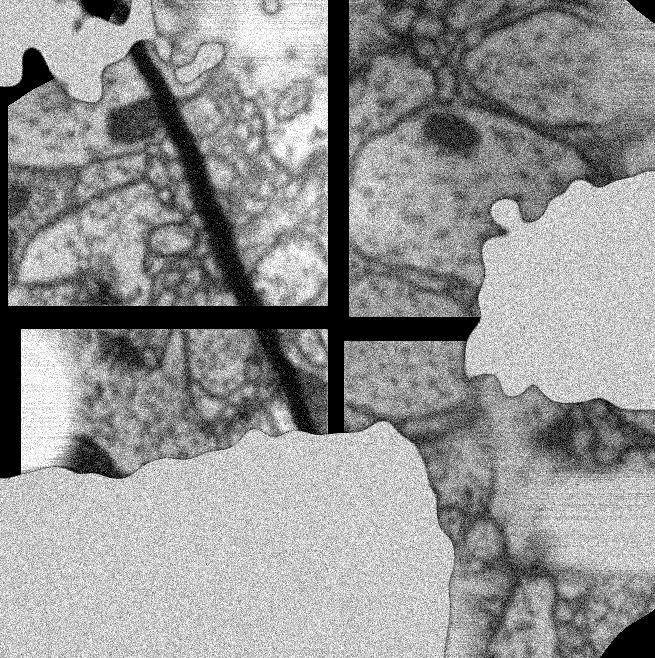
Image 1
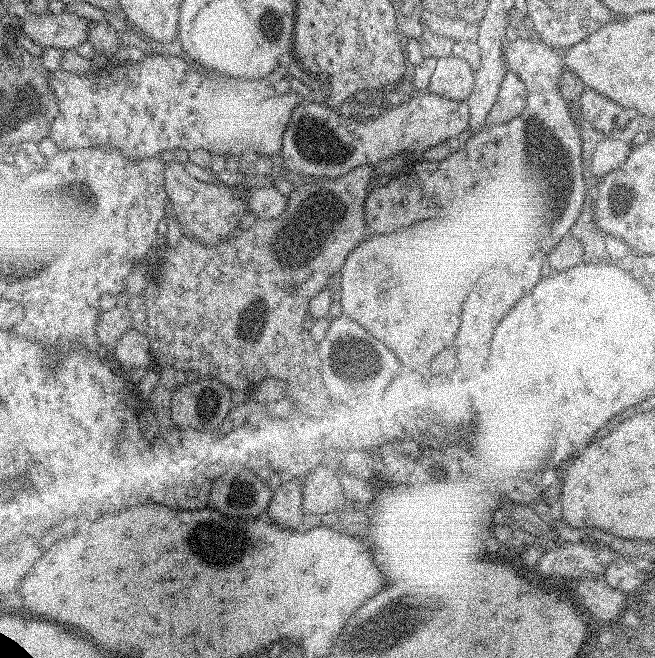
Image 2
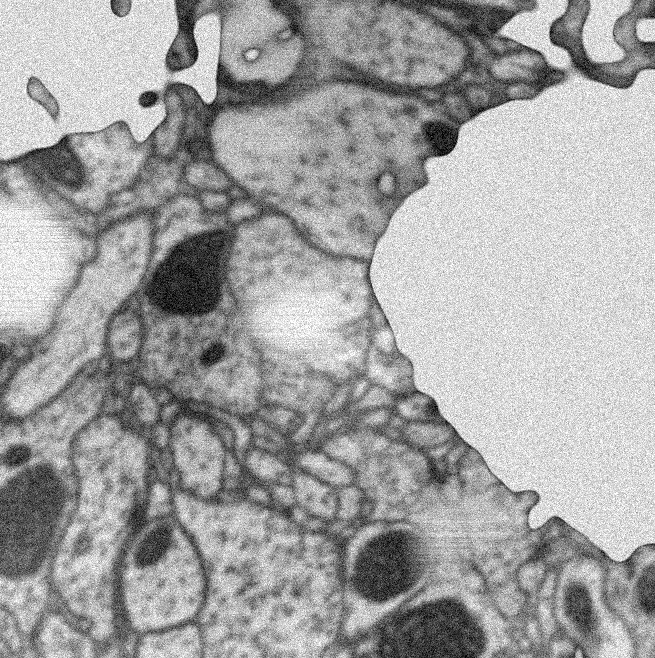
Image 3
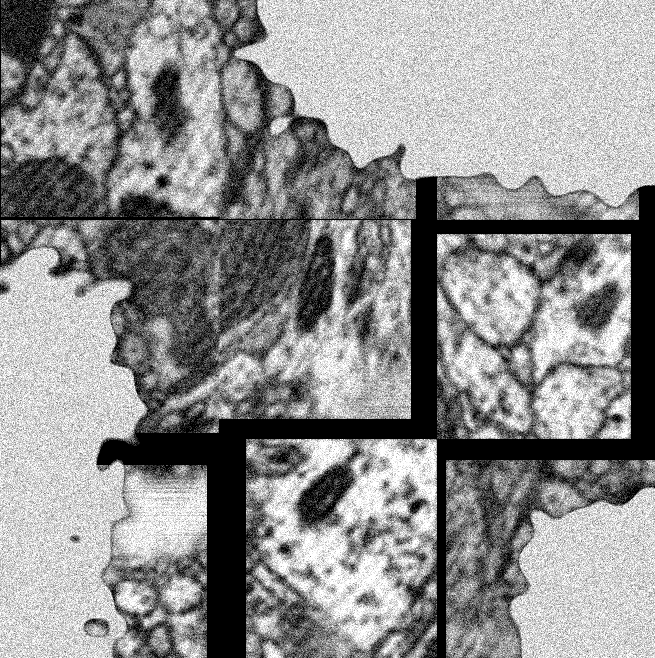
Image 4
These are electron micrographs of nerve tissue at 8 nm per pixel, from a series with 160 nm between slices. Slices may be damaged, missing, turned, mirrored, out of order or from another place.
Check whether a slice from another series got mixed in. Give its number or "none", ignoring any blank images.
4

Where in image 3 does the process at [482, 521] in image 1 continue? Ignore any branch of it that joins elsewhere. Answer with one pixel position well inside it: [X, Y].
[124, 339]

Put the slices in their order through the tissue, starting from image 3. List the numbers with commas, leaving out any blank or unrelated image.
3, 1, 2

